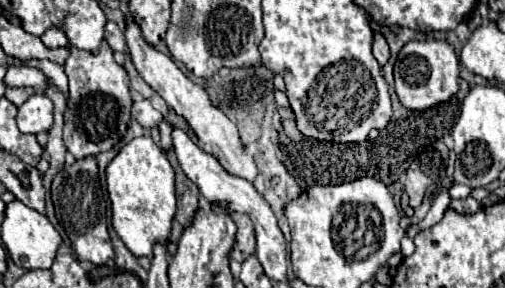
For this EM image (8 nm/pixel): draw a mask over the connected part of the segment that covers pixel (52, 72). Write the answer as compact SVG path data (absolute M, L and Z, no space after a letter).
M31 59L31 61L27 61L27 65L31 65L31 67L39 67L47 77L49 77L49 81L51 81L51 85L55 85L55 87L59 87L65 95L67 95L67 75L65 75L65 71L57 65L57 63L51 63L51 61L37 61L37 59Z

